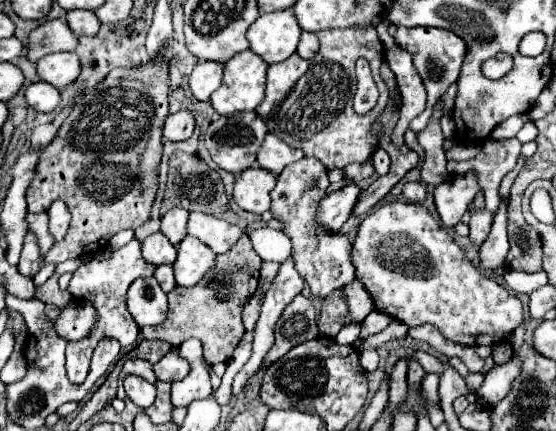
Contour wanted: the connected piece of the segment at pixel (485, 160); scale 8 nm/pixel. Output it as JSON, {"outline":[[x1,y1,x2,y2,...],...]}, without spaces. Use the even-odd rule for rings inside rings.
{"outline":[[518,138,508,140,492,140,484,146,484,152,480,152,474,160,468,162,448,162,450,174,466,174,474,172,478,184,484,188,486,196,486,208,494,214,498,208,498,186,506,172,510,172,516,166,516,158,520,154,522,144]]}

